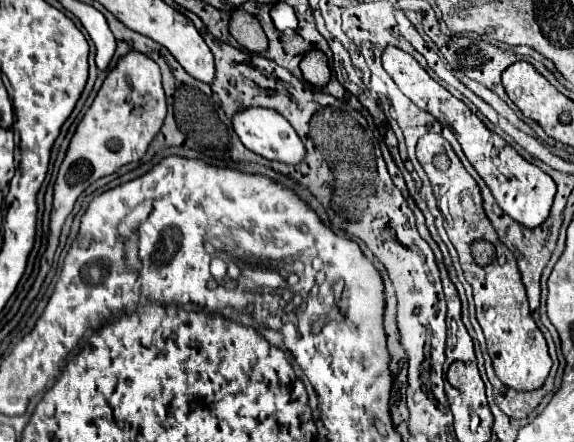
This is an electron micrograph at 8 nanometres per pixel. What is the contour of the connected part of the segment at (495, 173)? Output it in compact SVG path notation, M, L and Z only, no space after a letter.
M388 46L382 54L382 66L390 74L390 78L396 82L396 86L418 108L430 112L442 126L452 128L466 158L476 168L480 178L488 184L498 206L512 220L524 224L526 228L536 228L538 224L542 224L548 218L550 208L552 208L552 200L556 194L556 184L544 170L526 162L506 140L502 140L498 134L488 130L482 124L482 120L476 114L472 114L470 108L462 100L454 98L444 86L440 86L436 80L432 80L428 76L428 72L410 54L398 50L396 46Z

